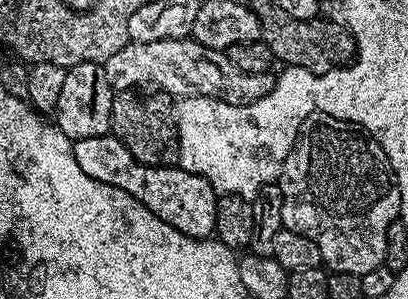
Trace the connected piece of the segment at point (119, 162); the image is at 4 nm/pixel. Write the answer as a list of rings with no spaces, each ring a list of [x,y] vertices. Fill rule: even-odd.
[[[110,135],[96,140],[93,147],[96,157],[95,169],[93,168],[95,180],[121,187],[126,194],[133,195],[146,212],[157,215],[183,235],[203,241],[214,234],[219,197],[203,176],[185,172],[177,165],[156,165],[134,159],[129,149]]]

